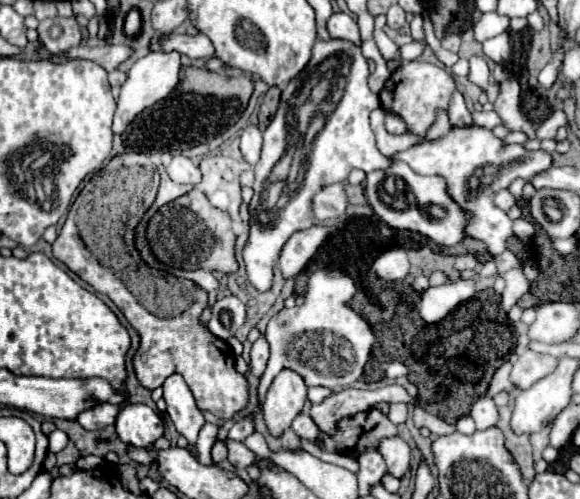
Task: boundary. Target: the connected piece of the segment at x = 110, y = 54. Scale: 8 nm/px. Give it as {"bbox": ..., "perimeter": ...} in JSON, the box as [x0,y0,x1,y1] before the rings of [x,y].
{"bbox":[64,45,132,71],"perimeter":[[[80,45],[76,49],[70,49],[64,55],[70,59],[90,59],[98,63],[100,67],[104,67],[106,71],[114,71],[122,61],[130,57],[130,53],[132,51],[122,45],[102,45],[102,47],[92,47],[92,49],[86,45]]]}

